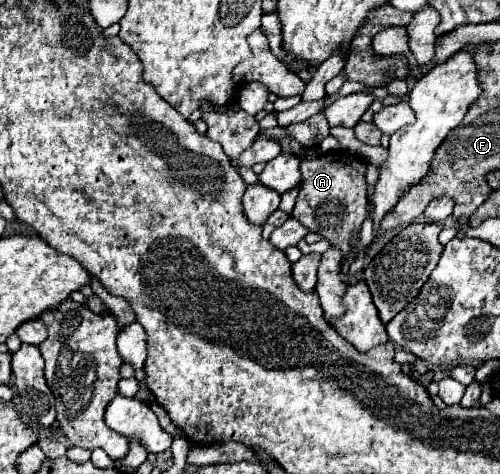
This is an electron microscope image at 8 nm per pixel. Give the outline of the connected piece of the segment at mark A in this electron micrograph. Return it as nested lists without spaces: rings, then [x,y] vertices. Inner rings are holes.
[[[327,153],[310,161],[301,161],[301,192],[293,208],[293,218],[297,218],[311,232],[321,234],[331,246],[337,246],[343,258],[349,258],[353,230],[359,230],[367,216],[367,165],[363,161],[343,164],[339,156],[339,153]]]

